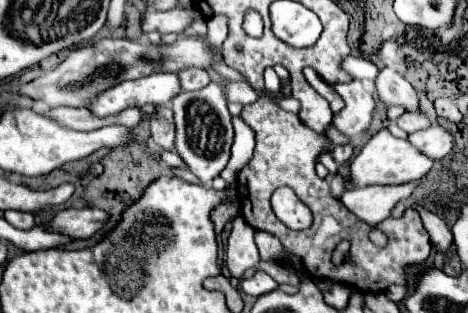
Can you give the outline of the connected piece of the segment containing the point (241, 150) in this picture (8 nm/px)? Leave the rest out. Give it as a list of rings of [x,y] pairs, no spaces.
[[[234,117],[234,131],[236,131],[236,137],[232,145],[232,157],[224,167],[224,171],[220,173],[220,177],[228,185],[234,185],[238,173],[252,159],[252,151],[254,151],[254,131],[240,117]]]

